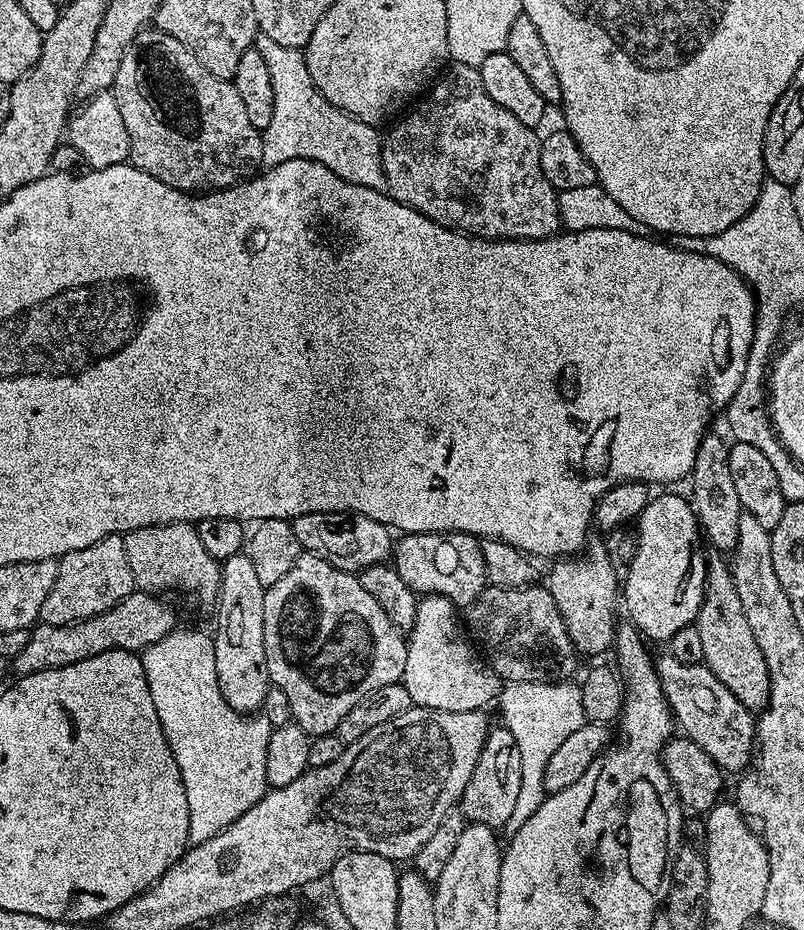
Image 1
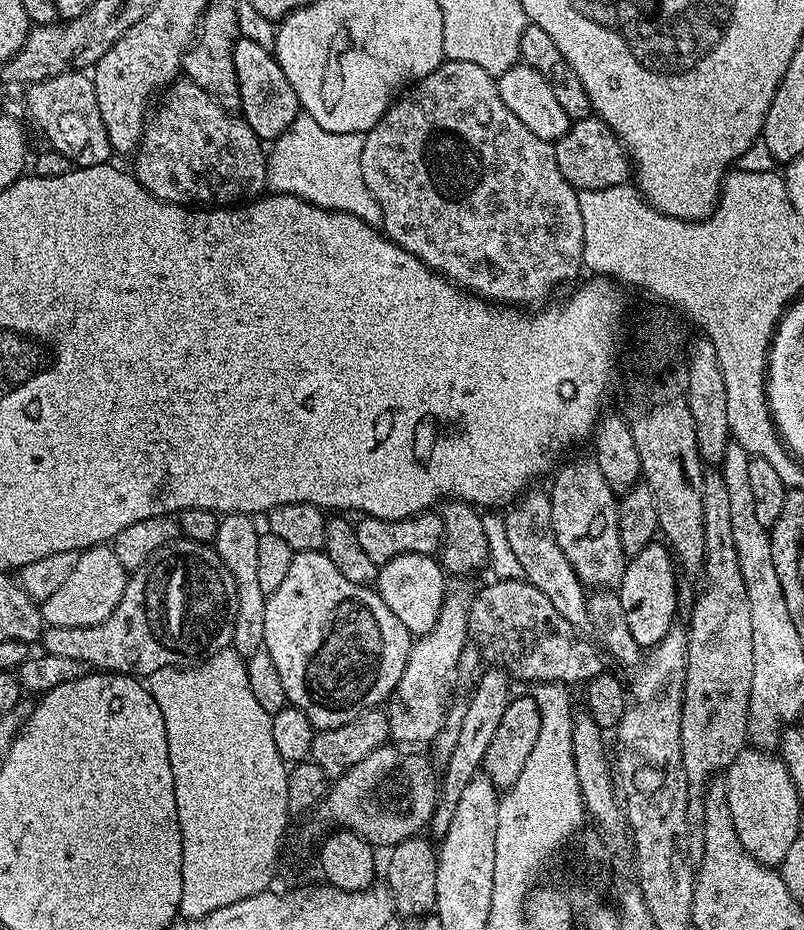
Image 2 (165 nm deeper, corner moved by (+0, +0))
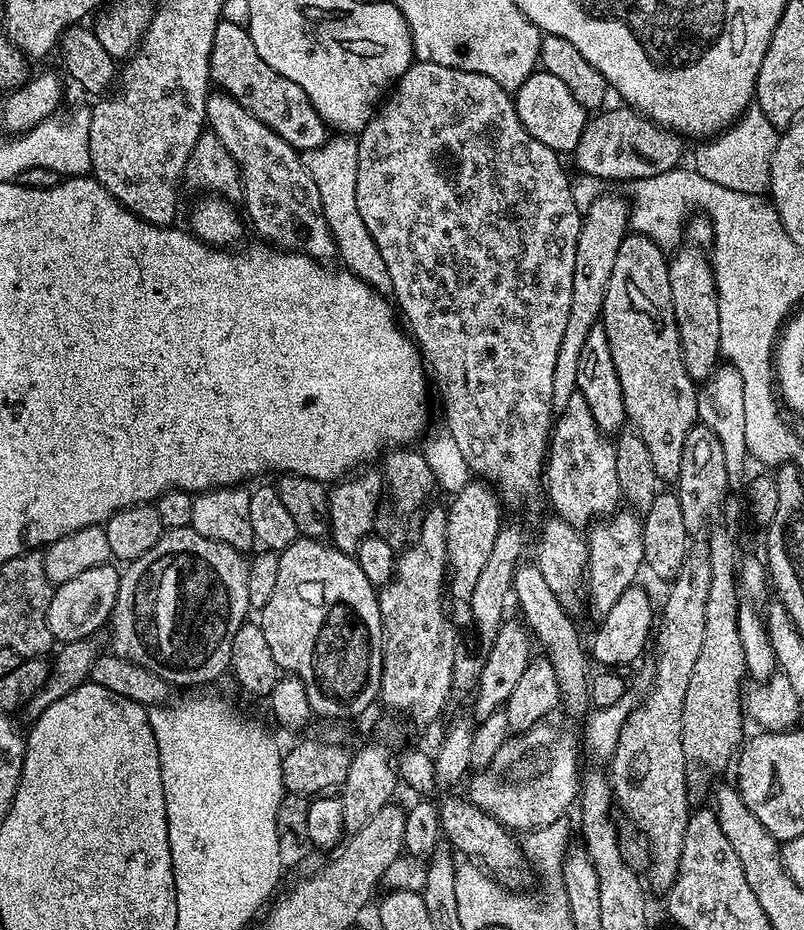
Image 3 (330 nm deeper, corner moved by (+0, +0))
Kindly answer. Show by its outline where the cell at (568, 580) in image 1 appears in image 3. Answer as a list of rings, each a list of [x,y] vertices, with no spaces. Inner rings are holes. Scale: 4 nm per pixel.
[[[575,398],[555,417],[546,461],[546,492],[557,517],[577,526],[588,526],[605,516],[612,515],[621,507],[622,497],[618,486],[618,469],[614,463],[615,443],[594,422],[590,406]]]

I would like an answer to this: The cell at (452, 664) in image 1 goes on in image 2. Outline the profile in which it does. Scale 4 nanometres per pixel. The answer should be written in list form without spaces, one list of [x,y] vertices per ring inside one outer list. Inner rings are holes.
[[[402,554],[377,569],[376,591],[408,632],[421,636],[433,628],[441,613],[448,593],[445,579],[443,567],[433,555]]]

